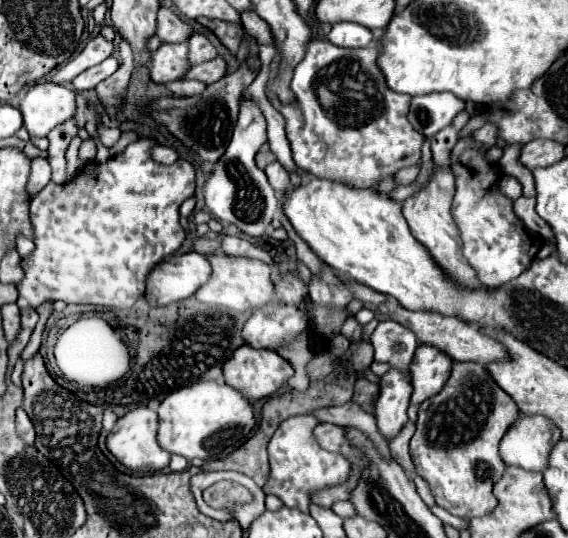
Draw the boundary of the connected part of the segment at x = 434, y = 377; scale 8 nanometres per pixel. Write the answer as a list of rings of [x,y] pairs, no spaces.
[[[418,344],[414,352],[414,360],[410,364],[412,376],[412,404],[420,406],[424,400],[436,396],[450,378],[452,360],[438,348],[428,348],[426,344]]]

